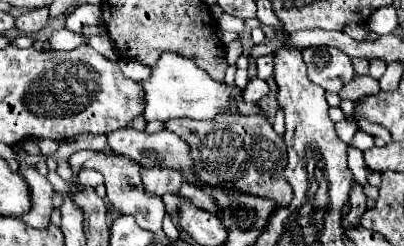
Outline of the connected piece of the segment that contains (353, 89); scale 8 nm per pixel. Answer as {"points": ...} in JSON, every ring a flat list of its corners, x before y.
{"points":[[355,75,341,91,339,91,339,97,341,99,351,99,351,101,357,101,361,99,363,95,373,95,381,91,379,89,379,81,371,75]]}

